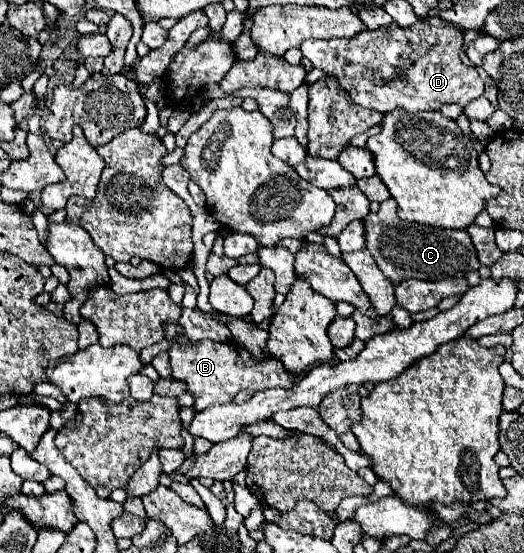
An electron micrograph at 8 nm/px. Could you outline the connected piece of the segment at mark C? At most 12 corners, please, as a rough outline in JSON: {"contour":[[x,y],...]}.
{"contour":[[393,198],[363,218],[379,270],[443,280],[479,270],[465,230],[401,222]]}

